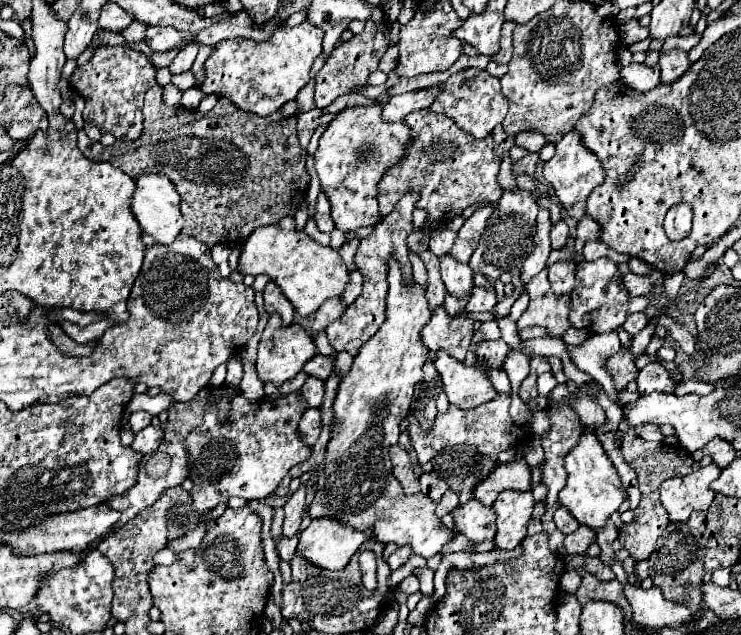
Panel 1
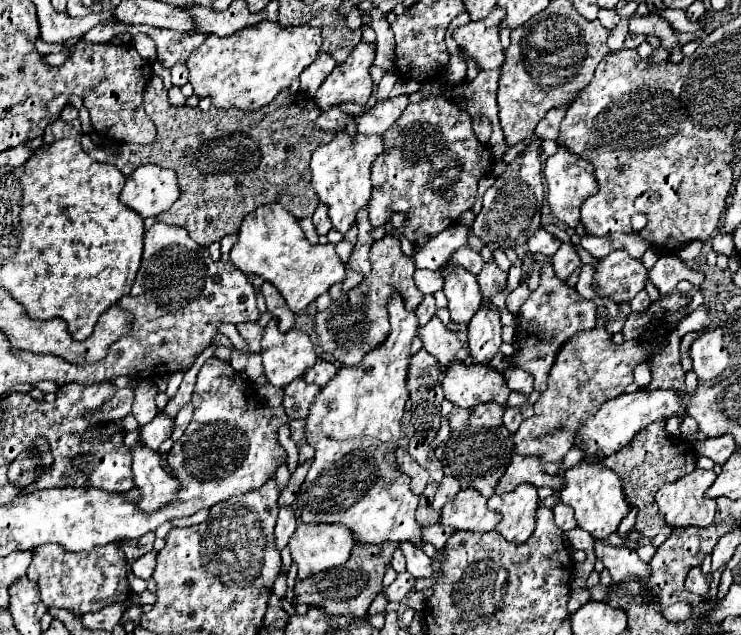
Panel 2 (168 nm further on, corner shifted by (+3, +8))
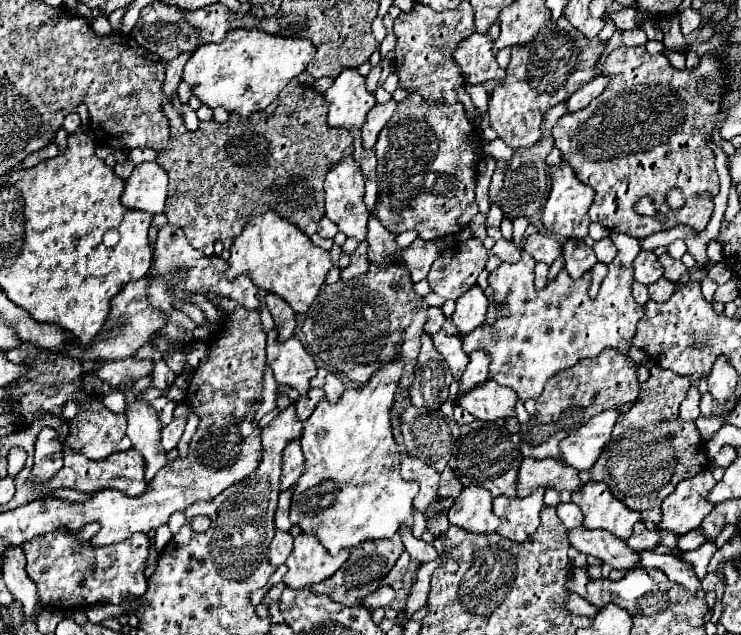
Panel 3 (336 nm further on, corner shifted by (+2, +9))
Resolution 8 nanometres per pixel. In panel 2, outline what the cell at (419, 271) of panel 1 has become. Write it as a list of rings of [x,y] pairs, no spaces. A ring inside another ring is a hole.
[[[416,269],[414,277],[416,277],[416,287],[418,287],[422,293],[436,293],[436,291],[440,291],[442,285],[444,285],[444,281],[440,279],[440,273],[438,273],[438,271]]]

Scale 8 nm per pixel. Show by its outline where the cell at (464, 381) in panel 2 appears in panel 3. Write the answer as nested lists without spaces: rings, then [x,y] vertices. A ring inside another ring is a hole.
[[[485,380],[483,384],[457,396],[457,404],[477,420],[499,420],[515,416],[515,400],[517,394],[511,388],[497,384],[495,380]]]

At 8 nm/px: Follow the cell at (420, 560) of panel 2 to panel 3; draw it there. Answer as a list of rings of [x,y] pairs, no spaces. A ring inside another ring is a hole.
[[[401,528],[401,540],[405,544],[405,550],[409,552],[411,560],[415,560],[417,564],[423,564],[423,562],[429,562],[429,560],[437,560],[439,554],[437,550],[431,546],[431,544],[425,544],[423,540],[417,540],[409,528]]]

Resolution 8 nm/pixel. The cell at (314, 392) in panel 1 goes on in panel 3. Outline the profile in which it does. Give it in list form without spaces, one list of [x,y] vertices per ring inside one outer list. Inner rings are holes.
[[[309,388],[307,394],[301,394],[301,396],[295,400],[297,418],[299,418],[301,422],[305,422],[305,420],[313,414],[317,402],[319,402],[323,396],[325,396],[325,392],[323,392],[321,388]]]

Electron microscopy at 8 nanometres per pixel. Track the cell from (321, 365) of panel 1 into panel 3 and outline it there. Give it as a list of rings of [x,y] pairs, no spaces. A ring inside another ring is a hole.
[[[321,370],[321,372],[325,372],[325,374],[323,374],[325,398],[327,398],[327,400],[337,400],[337,396],[341,396],[341,390],[345,390],[341,378],[339,378],[337,374],[333,374],[333,372],[327,372],[327,370]]]

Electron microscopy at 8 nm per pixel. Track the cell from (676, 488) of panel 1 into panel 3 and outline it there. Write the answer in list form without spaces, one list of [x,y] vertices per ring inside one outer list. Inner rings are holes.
[[[709,468],[693,478],[681,480],[661,504],[663,520],[657,524],[657,528],[673,534],[685,534],[699,528],[703,518],[713,510],[713,504],[707,502],[707,494],[713,486],[715,478]]]

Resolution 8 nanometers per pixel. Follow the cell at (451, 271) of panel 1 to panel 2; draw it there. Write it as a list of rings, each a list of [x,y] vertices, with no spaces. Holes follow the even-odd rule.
[[[452,267],[444,277],[444,293],[448,297],[448,311],[454,323],[470,323],[482,307],[482,293],[476,275],[466,269]]]

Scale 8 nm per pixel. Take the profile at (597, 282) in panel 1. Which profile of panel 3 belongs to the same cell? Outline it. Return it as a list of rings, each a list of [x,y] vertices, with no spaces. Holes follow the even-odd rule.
[[[641,252],[633,260],[633,278],[641,284],[653,284],[663,276],[663,268],[653,252]]]

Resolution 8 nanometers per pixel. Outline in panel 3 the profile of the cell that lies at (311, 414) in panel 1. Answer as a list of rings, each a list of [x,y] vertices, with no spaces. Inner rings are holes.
[[[299,438],[291,440],[287,446],[285,446],[285,452],[283,452],[283,474],[281,474],[281,490],[287,490],[291,488],[299,478],[301,478],[301,472],[305,470],[305,458],[303,458],[303,452],[301,452],[301,442]]]

